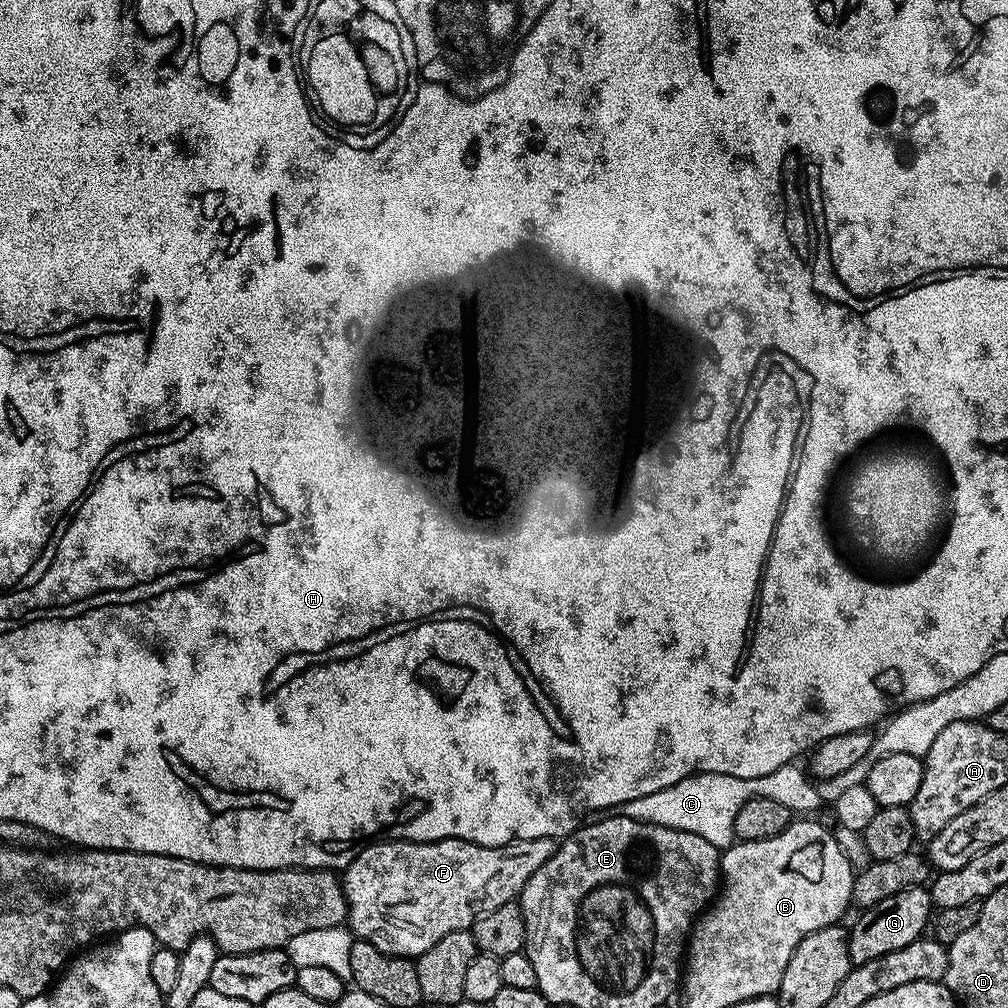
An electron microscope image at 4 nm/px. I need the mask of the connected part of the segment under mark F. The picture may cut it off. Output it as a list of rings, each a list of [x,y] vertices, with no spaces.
[[[550,836],[546,838],[534,838],[533,840],[515,840],[513,844],[503,844],[501,848],[487,848],[481,844],[471,844],[465,840],[426,840],[417,842],[415,840],[390,840],[384,838],[379,842],[369,843],[367,846],[361,847],[353,855],[352,861],[350,861],[347,868],[343,869],[342,872],[344,898],[348,903],[348,912],[346,915],[347,927],[350,929],[353,937],[370,942],[375,948],[387,952],[390,956],[418,958],[423,952],[430,950],[430,946],[434,946],[442,938],[446,938],[446,934],[471,929],[472,925],[490,910],[515,901],[518,893],[524,889],[524,883],[534,874],[534,870],[541,868],[552,857],[553,853],[556,852],[557,847],[557,841]]]

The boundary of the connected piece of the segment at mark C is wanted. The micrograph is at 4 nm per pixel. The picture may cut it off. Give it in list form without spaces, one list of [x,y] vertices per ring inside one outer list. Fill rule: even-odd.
[[[793,762],[786,766],[778,766],[774,774],[766,774],[762,778],[734,778],[726,774],[713,772],[697,772],[682,782],[674,782],[674,786],[666,786],[666,790],[658,790],[658,794],[646,794],[646,798],[634,798],[622,805],[622,814],[626,818],[641,820],[647,824],[666,826],[674,830],[682,830],[690,834],[698,834],[698,838],[706,838],[717,850],[731,848],[734,843],[732,830],[734,818],[738,810],[750,798],[765,796],[774,798],[774,802],[782,802],[793,810],[805,808],[805,813],[812,814],[822,804],[816,784],[809,773]]]

